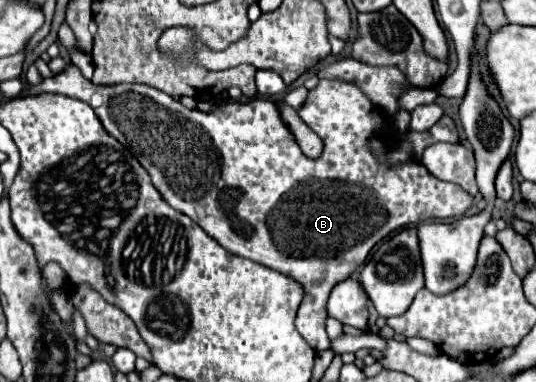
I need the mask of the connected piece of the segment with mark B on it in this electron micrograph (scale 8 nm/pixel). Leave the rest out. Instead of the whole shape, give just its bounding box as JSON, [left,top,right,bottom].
[22,64,474,350]

